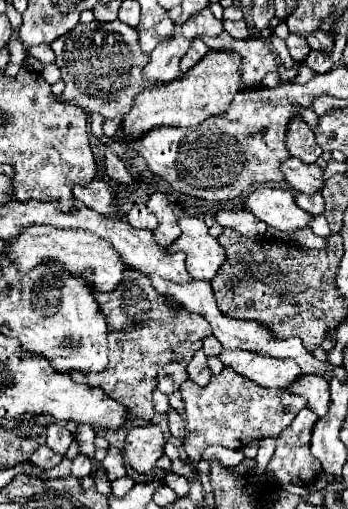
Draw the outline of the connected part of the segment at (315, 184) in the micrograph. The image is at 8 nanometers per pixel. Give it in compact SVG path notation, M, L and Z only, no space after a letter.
M296 157L282 161L282 175L290 187L302 193L318 193L324 187L322 169L318 165L306 165Z

